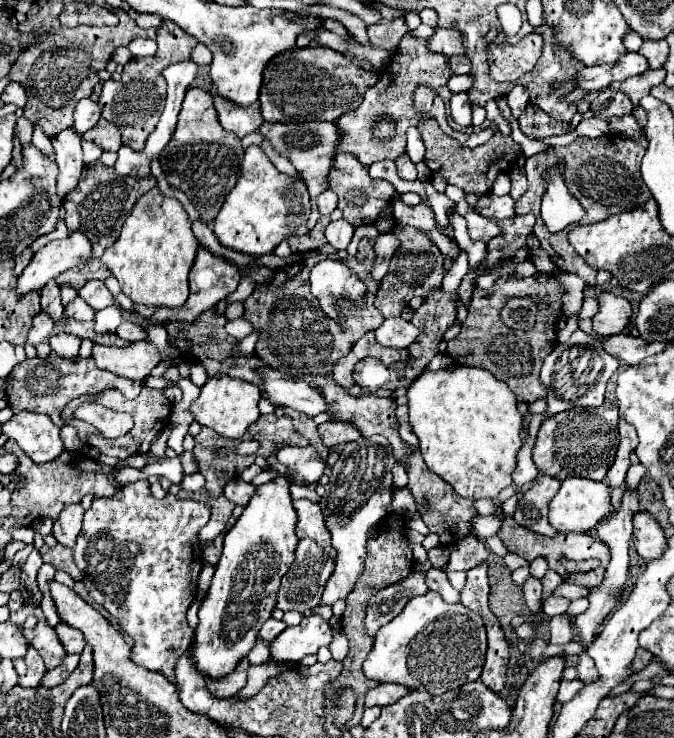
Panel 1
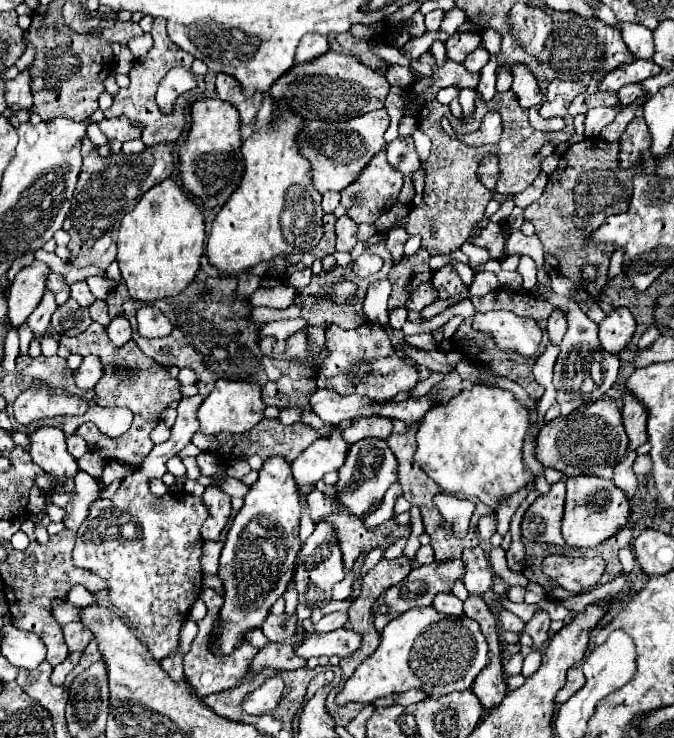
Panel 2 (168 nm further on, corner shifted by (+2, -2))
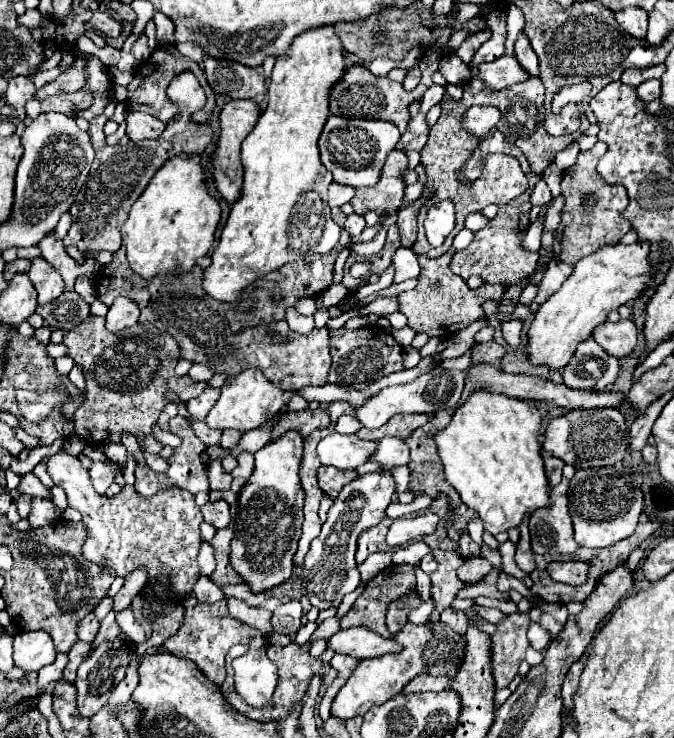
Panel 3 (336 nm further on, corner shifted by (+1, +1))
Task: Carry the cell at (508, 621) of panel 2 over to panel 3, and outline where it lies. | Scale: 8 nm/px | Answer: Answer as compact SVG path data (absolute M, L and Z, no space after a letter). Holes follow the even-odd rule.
M474 604L474 614L478 614L480 618L484 618L484 620L488 620L492 624L502 622L506 618L506 614L500 612L500 610L496 610L496 608L482 608L482 606L476 606L476 604Z

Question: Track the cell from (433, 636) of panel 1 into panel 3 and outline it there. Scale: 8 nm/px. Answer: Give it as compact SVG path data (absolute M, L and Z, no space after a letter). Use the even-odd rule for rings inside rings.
M406 622L404 628L392 636L392 640L402 646L400 652L390 652L362 660L350 674L350 678L346 680L346 684L340 688L340 692L332 702L332 714L336 718L348 720L356 714L364 714L372 706L384 704L386 700L400 694L402 688L418 674L446 676L452 680L460 670L466 654L466 638L444 622L426 622L426 624Z

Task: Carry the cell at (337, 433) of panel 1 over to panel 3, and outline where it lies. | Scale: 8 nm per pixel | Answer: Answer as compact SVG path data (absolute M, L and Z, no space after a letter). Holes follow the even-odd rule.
M396 414L392 416L382 428L378 430L368 430L368 428L360 428L358 436L364 440L380 440L384 436L396 436L396 438L406 438L408 434L412 434L412 430L416 430L418 426L426 424L428 418L432 418L432 414Z

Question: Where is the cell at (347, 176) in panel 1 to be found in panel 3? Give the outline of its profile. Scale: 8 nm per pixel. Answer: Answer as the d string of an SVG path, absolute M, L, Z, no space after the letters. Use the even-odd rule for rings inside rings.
M392 150L384 162L380 172L380 180L368 188L356 188L356 196L352 198L354 212L364 216L368 210L384 216L398 210L404 198L404 182L400 178L402 170L406 168L406 154Z

